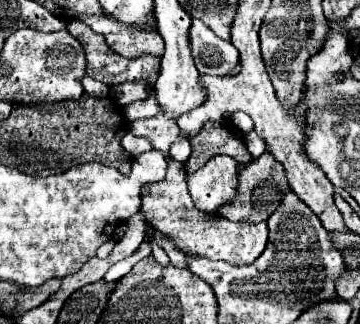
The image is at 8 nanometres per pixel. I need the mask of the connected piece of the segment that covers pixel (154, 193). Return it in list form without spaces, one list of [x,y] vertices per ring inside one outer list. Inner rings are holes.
[[[169,160],[165,180],[147,184],[145,188],[149,190],[147,194],[141,196],[141,200],[143,200],[141,212],[143,212],[145,220],[161,234],[171,236],[181,252],[193,254],[193,256],[203,256],[209,260],[223,260],[223,262],[229,262],[235,266],[253,264],[263,254],[265,244],[267,244],[267,224],[265,222],[259,222],[259,224],[241,224],[239,222],[237,224],[237,222],[229,222],[227,218],[211,216],[211,214],[197,210],[193,206],[189,190],[187,190],[183,164]]]

